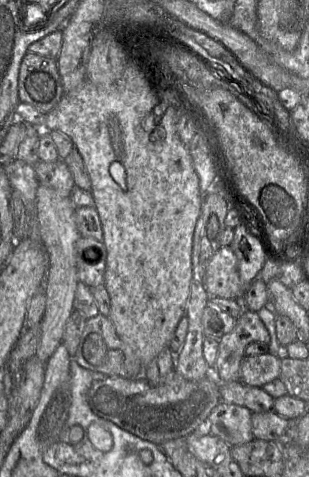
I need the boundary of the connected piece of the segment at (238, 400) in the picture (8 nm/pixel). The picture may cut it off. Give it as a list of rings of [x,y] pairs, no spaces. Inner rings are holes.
[[[237,380],[219,383],[219,391],[222,402],[245,407],[252,413],[273,410],[275,399],[263,388],[248,386]]]

